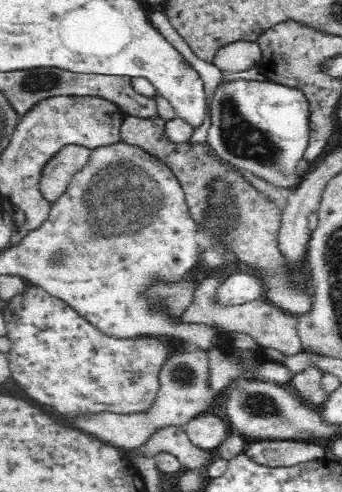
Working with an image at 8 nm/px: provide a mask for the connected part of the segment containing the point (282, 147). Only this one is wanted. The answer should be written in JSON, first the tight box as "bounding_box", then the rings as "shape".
{"bounding_box":[206,80,309,188],"shape":[[[255,80],[231,82],[213,94],[211,126],[206,142],[218,156],[236,168],[245,168],[275,188],[297,186],[299,160],[305,160],[309,145],[309,101],[297,87]]]}

